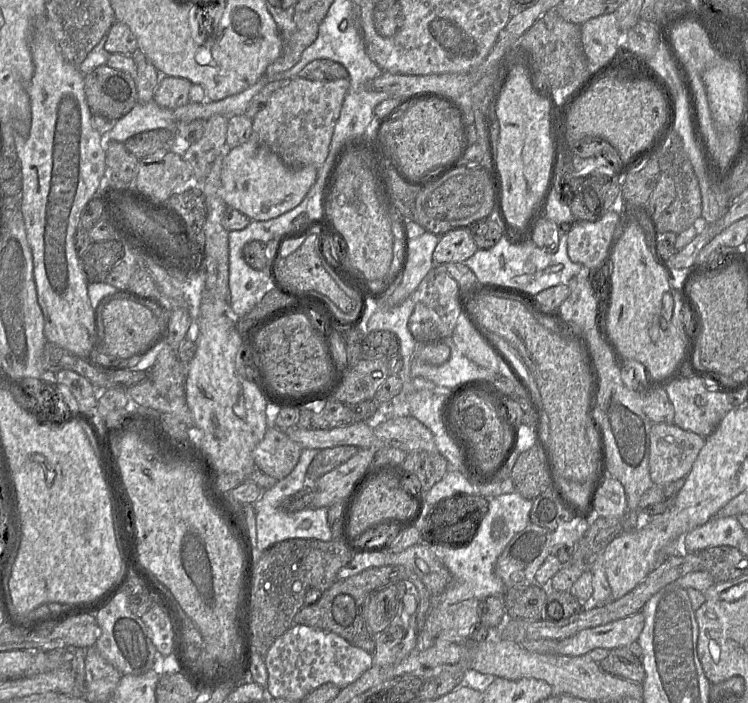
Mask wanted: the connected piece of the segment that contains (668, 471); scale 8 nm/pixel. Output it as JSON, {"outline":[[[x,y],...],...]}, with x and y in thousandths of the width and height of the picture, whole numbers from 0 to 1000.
{"outline":[[[873,602],[868,669],[877,690],[917,680],[943,633],[944,623],[902,603]]]}

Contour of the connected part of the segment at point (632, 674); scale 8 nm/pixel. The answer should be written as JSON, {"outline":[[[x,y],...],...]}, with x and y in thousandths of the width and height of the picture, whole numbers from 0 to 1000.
{"outline":[[[838,920],[817,923],[816,930],[801,942],[809,954],[844,969],[858,973],[862,952],[853,933],[845,930]]]}

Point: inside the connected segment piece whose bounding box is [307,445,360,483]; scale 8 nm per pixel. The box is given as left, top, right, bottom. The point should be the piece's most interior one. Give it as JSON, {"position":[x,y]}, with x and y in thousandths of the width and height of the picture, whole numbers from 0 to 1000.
{"position":[436,654]}

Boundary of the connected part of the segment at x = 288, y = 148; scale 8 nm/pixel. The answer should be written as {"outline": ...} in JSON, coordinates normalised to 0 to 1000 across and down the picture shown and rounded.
{"outline":[[[401,110],[369,128],[337,168],[337,183],[385,236],[429,236],[440,218],[448,178],[467,128],[465,112],[421,115]]]}

